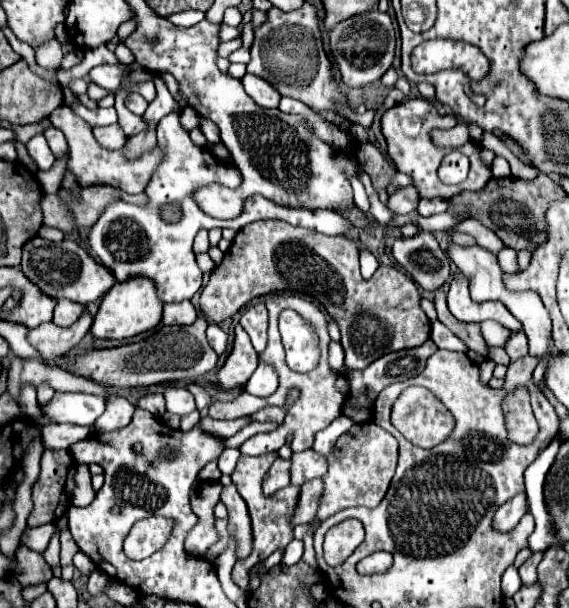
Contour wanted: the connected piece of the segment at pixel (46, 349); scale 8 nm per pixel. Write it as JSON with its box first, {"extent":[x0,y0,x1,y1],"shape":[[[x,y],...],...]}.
{"extent":[27,309,93,361],"shape":[[[85,309],[83,317],[79,317],[75,325],[63,329],[57,327],[55,323],[43,323],[35,329],[29,329],[27,339],[37,349],[43,361],[53,361],[57,357],[63,357],[71,347],[75,347],[85,337],[91,323],[93,323],[93,315],[89,309]]]}

